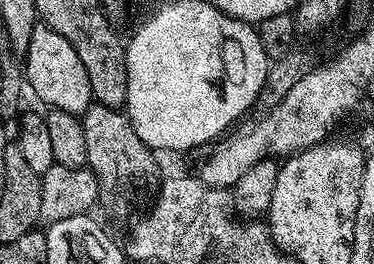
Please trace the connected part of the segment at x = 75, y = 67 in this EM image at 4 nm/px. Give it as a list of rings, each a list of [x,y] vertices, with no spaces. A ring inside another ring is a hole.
[[[39,25],[31,33],[31,41],[23,53],[23,79],[28,90],[29,87],[33,90],[34,97],[54,111],[80,117],[95,102],[87,69],[83,69],[83,61],[79,61],[75,45],[71,45],[67,37],[55,33],[55,29],[44,25]]]

